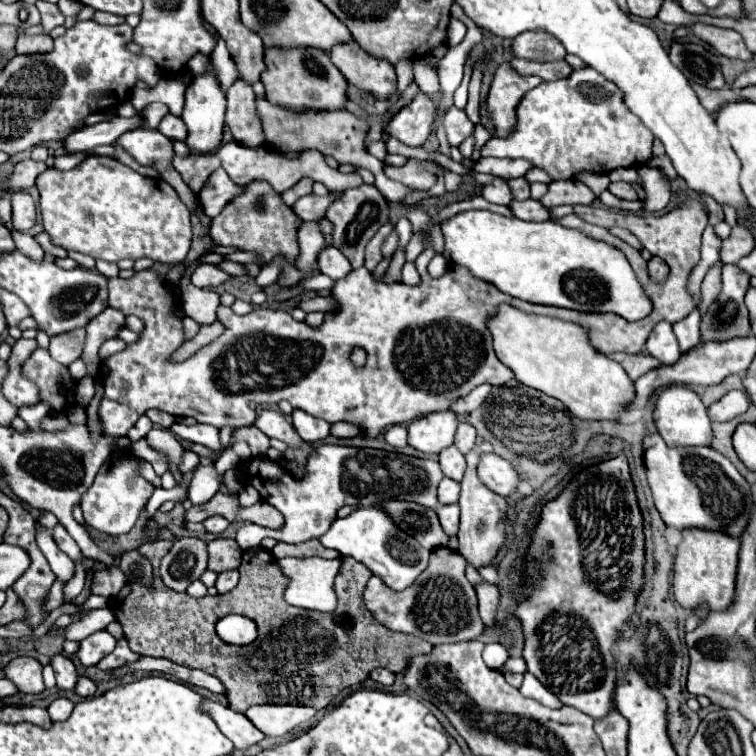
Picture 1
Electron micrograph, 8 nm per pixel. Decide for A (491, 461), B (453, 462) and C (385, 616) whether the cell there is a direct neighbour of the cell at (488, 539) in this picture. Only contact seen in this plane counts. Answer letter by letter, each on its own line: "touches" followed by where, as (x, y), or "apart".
A: touches (483, 483)
B: touches (465, 468)
C: touches (462, 555)

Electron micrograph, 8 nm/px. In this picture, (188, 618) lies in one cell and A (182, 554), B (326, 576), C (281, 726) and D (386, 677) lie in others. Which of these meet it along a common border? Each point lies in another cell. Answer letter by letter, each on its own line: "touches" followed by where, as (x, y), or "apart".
A: touches (167, 584)
B: touches (304, 607)
C: touches (280, 704)
D: touches (381, 667)

